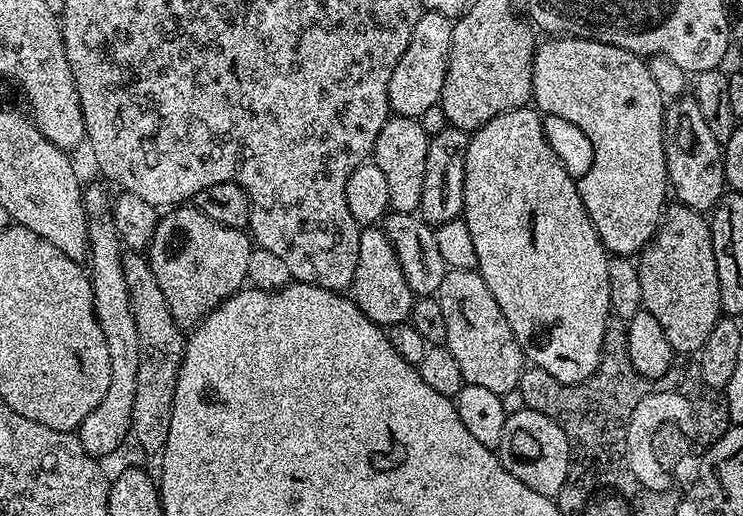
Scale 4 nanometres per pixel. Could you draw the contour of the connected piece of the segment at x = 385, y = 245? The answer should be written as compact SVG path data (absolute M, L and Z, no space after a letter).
M365 227L361 231L358 266L354 270L350 296L360 307L362 314L366 314L366 318L370 318L375 324L403 324L411 317L414 297L406 282L406 274L402 274L402 266L398 262L396 251L388 241L383 227Z

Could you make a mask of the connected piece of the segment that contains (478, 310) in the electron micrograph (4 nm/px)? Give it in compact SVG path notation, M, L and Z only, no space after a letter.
M457 268L445 271L438 299L446 317L444 344L454 354L464 383L494 390L499 396L517 388L526 357L514 338L514 330L510 330L510 322L506 322L506 314L494 302L494 294L490 294L490 286L486 286L479 271Z

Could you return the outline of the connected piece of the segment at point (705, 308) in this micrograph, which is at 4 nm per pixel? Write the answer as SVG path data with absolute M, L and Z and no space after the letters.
M672 202L665 207L660 227L640 249L636 260L638 282L642 285L643 311L662 322L662 331L673 353L699 353L710 330L722 318L718 290L718 262L714 262L712 225L705 213Z

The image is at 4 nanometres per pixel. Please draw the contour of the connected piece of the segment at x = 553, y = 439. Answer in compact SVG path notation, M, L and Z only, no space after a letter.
M526 407L508 417L502 430L498 455L502 466L506 466L506 470L518 478L518 482L530 486L530 490L538 490L538 494L553 498L559 497L568 477L568 467L572 464L572 447L568 445L562 426L558 426L558 422L546 414Z

